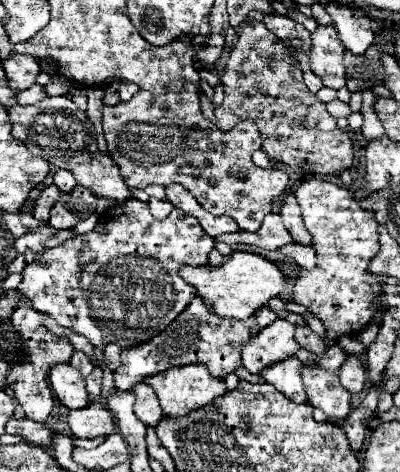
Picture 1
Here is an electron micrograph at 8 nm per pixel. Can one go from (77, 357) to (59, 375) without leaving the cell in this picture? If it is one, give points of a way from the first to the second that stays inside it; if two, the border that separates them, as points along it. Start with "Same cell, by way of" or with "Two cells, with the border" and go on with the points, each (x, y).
Two cells, with the border (69, 363), (74, 368), (77, 368), (77, 371), (80, 371), (81, 375), (84, 377)

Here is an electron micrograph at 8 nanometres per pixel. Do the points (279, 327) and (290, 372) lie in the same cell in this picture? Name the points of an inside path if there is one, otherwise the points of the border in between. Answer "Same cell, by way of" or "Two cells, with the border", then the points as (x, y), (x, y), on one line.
Two cells, with the border (259, 374), (269, 365), (296, 355)

